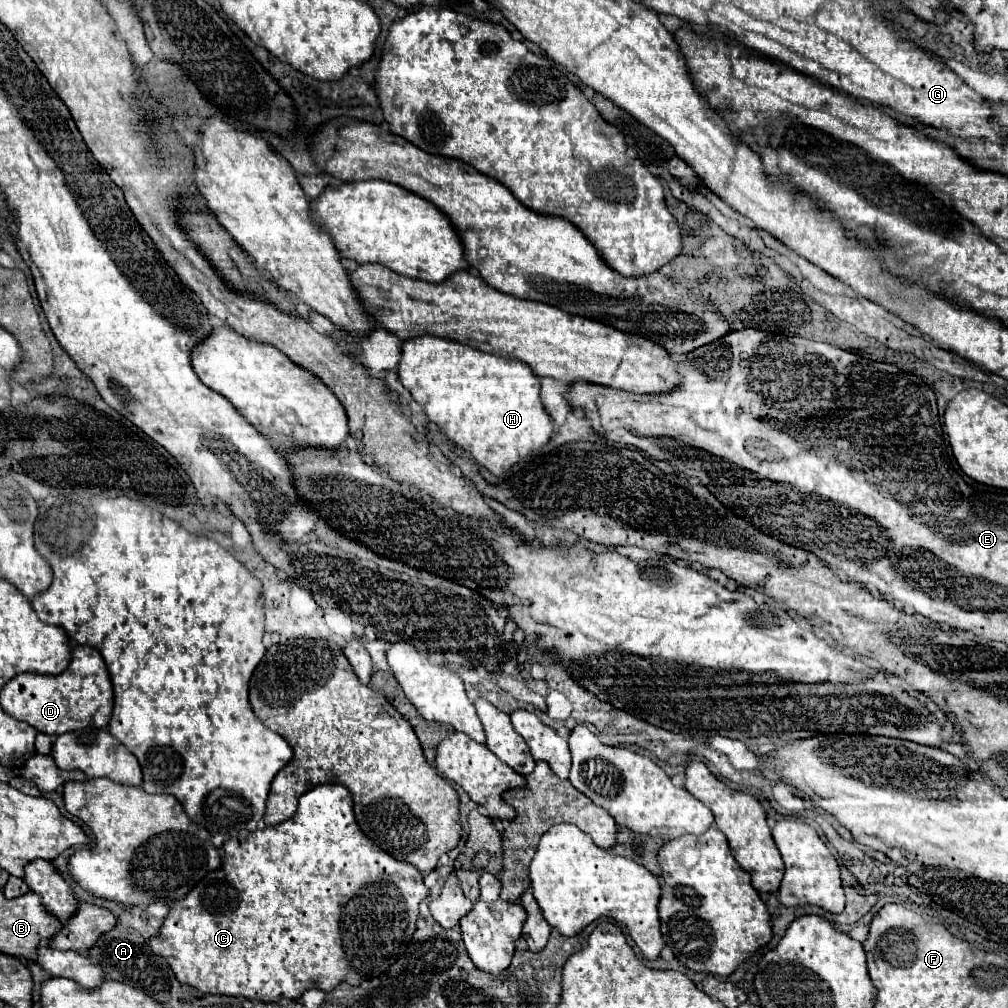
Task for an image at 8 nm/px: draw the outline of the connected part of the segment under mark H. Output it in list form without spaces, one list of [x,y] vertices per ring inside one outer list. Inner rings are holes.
[[[420,335],[402,343],[402,359],[398,363],[398,377],[410,391],[416,403],[424,403],[428,419],[446,433],[450,441],[468,451],[474,461],[500,477],[518,459],[542,449],[552,435],[552,419],[540,401],[540,381],[532,369],[516,359],[482,353],[452,339],[434,335]]]

